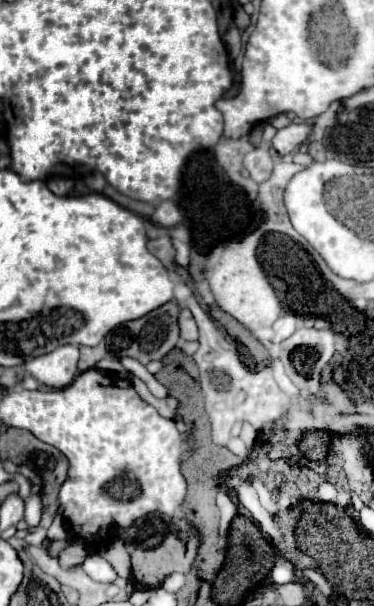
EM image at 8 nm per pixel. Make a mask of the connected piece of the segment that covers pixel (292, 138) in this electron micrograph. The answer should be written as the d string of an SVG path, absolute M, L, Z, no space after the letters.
M291 123L277 131L277 135L271 141L271 147L277 151L277 155L291 155L303 141L307 141L311 135L311 129L299 123Z

